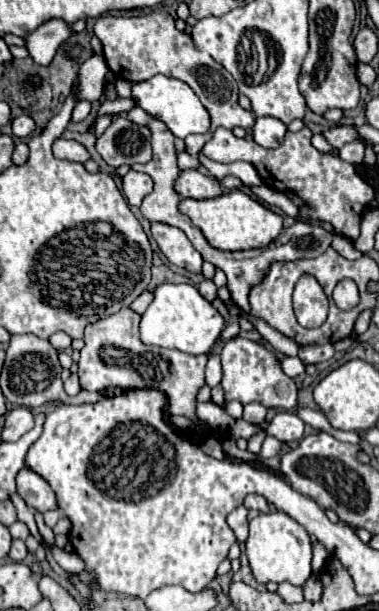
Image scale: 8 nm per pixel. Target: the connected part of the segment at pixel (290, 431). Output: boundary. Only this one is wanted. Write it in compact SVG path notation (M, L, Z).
M277 412L275 418L267 426L267 434L277 438L279 442L297 442L303 438L303 420L293 412Z

